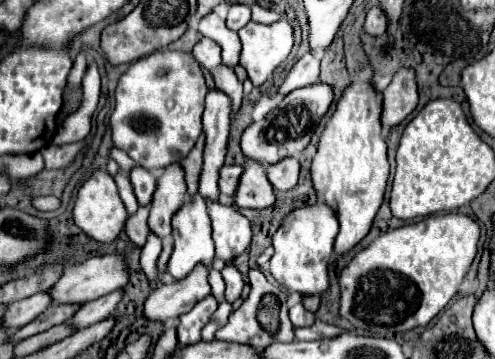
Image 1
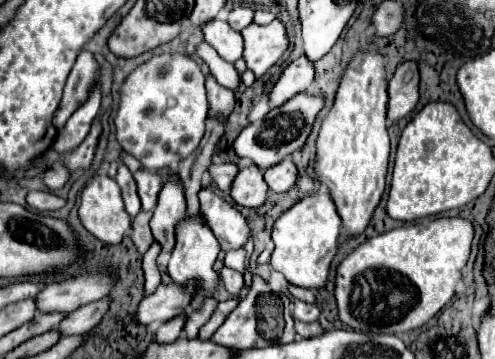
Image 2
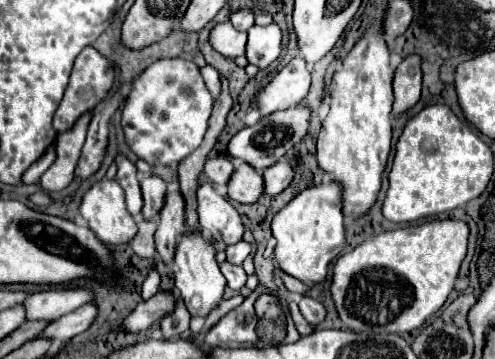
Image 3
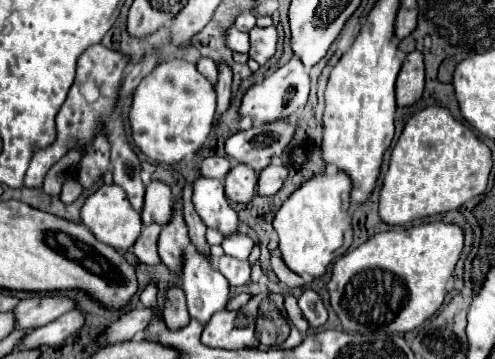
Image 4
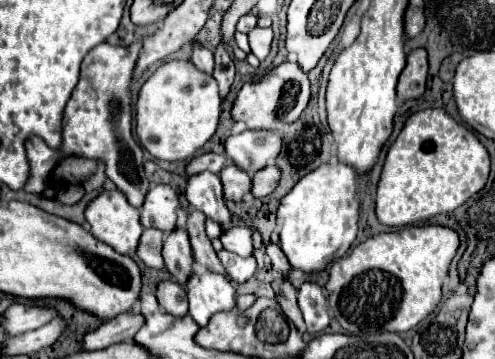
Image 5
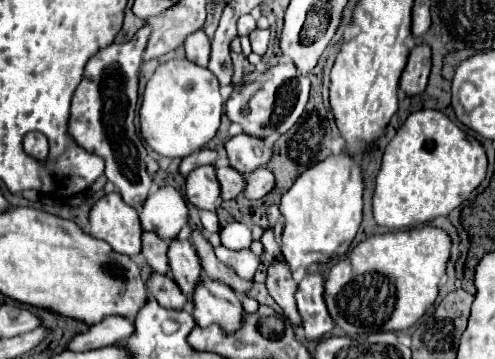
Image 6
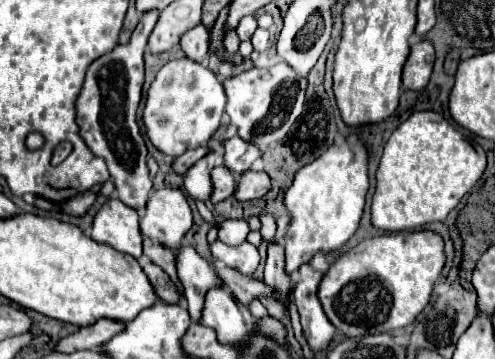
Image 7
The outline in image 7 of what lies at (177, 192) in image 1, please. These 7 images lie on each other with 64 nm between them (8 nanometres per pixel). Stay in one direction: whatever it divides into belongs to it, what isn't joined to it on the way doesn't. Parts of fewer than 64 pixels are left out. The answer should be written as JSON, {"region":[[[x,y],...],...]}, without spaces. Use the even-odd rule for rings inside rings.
{"region":[[[180,246],[176,250],[176,272],[180,284],[184,286],[184,298],[188,302],[192,322],[198,322],[206,288],[220,286],[220,280],[214,268],[192,246]]]}

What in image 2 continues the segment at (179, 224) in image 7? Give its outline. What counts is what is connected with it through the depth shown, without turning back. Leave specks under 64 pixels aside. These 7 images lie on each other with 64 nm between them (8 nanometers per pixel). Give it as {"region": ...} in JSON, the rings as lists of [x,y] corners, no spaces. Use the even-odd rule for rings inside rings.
{"region":[[[138,170],[134,174],[134,180],[136,180],[136,186],[138,186],[138,196],[140,196],[140,202],[142,202],[142,210],[152,210],[154,204],[156,204],[156,196],[160,192],[160,184],[162,184],[162,178],[154,172],[148,172],[148,170]]]}

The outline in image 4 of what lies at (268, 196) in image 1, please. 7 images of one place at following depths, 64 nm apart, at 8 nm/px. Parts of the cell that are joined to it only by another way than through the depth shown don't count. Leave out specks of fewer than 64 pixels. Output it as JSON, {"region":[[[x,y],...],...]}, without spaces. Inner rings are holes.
{"region":[[[236,164],[224,180],[226,196],[232,202],[250,202],[252,196],[256,194],[256,184],[258,184],[258,174],[246,164]]]}

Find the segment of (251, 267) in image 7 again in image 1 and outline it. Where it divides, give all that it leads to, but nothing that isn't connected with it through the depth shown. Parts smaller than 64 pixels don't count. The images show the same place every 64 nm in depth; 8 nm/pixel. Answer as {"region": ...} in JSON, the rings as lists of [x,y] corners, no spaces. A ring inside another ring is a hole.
{"region":[[[224,266],[222,278],[224,278],[224,282],[226,282],[226,300],[228,300],[230,304],[234,304],[234,302],[240,298],[242,288],[244,288],[242,274],[240,274],[234,266]]]}

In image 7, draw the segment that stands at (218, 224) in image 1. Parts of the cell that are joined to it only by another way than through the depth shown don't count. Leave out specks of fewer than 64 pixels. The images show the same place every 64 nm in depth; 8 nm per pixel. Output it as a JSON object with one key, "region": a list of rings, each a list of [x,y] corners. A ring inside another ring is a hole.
{"region":[[[208,154],[204,160],[196,162],[184,176],[184,188],[186,192],[194,198],[194,200],[202,200],[208,202],[212,198],[214,186],[212,186],[212,178],[210,172],[214,168],[214,158],[216,154]]]}

